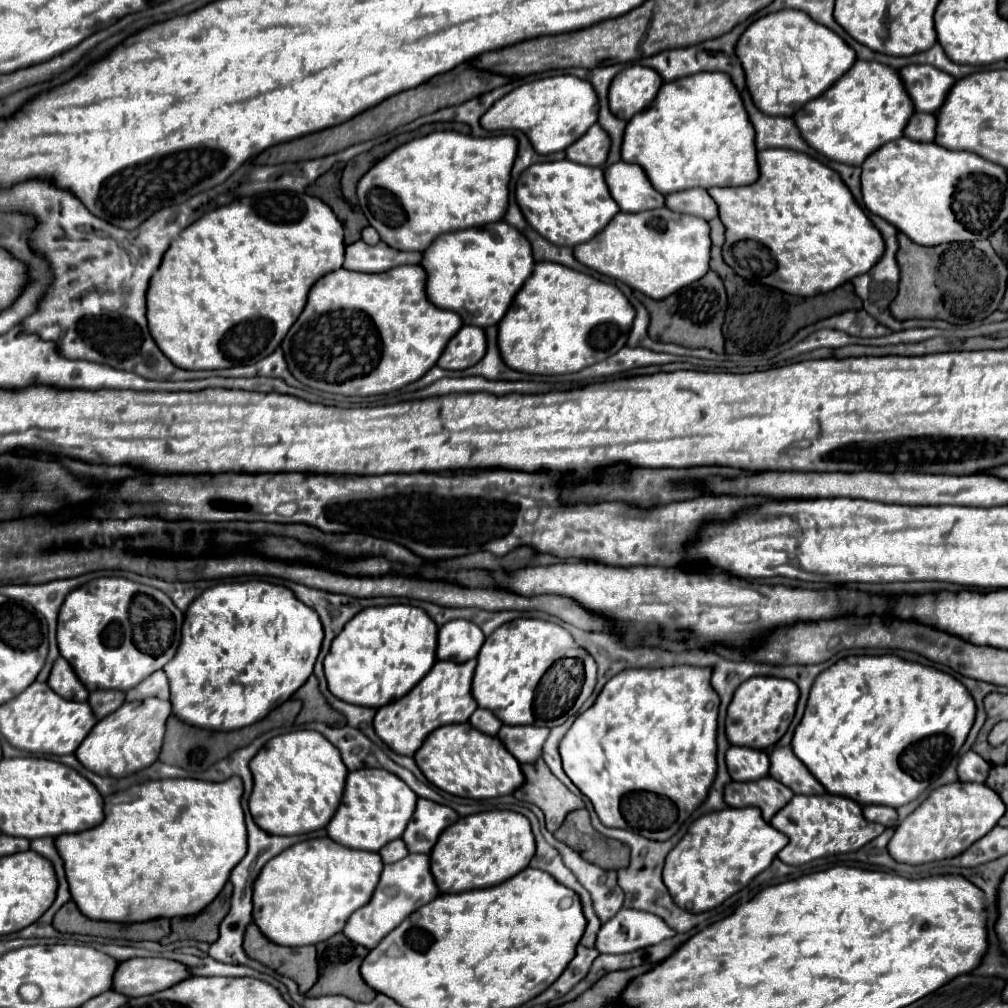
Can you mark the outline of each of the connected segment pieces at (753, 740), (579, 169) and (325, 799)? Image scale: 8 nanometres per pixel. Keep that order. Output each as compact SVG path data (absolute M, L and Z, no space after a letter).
M777 677L747 679L735 691L733 703L727 709L727 721L725 721L727 739L731 741L731 745L745 745L753 749L773 747L791 725L797 701L799 701L799 687L789 679L777 679Z
M569 159L535 163L525 169L515 185L517 203L527 223L551 243L575 247L593 239L619 213L617 203L609 195L603 169L585 167Z
M291 731L273 737L249 763L255 779L249 797L253 821L273 835L301 835L325 827L335 815L347 779L341 753L317 731Z

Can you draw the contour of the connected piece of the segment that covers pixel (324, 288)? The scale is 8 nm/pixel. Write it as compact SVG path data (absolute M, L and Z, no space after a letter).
M401 265L385 273L357 273L343 267L321 277L309 291L309 301L285 335L281 349L291 375L303 385L337 395L381 395L421 379L441 357L449 339L461 329L457 313L435 307L425 293L427 271L421 265Z

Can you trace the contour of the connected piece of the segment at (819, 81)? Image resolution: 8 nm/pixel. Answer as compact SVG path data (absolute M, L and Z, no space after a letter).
M781 9L753 21L737 43L737 55L757 109L783 117L793 117L809 101L823 95L857 59L837 33L797 9Z

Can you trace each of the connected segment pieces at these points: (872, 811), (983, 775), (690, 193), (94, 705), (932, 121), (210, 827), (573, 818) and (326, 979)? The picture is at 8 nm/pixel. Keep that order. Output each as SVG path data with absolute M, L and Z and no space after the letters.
M865 805L863 807L863 817L869 819L871 823L881 823L885 827L893 827L897 823L895 809L885 807L885 805Z
M967 751L965 755L961 755L961 761L957 765L957 775L959 775L959 781L985 783L989 769L991 765L985 759L981 759L975 751Z
M687 189L687 191L677 191L665 197L667 205L671 211L681 211L681 213L715 213L715 215L699 215L703 219L713 219L719 215L717 203L711 199L711 195L705 189Z
M105 689L93 691L89 695L89 699L87 699L87 703L91 705L93 715L97 715L97 719L103 719L109 713L113 713L115 709L119 709L123 701L125 701L123 691L105 691Z
M913 113L909 125L905 127L905 137L913 141L935 141L935 129L937 129L937 117L925 115L925 113Z
M229 777L221 783L199 779L157 779L133 785L105 797L105 821L83 833L55 839L65 861L71 897L89 919L151 921L203 911L223 889L233 867L247 853L247 827L241 809L243 781Z
M587 809L571 811L553 835L555 839L569 843L585 861L599 865L601 869L621 869L629 865L629 847L597 833L591 827Z
M343 933L333 935L331 939L323 941L317 945L317 961L319 961L319 981L309 989L309 997L319 997L319 995L345 995L353 1001L371 1001L377 993L369 989L359 973L363 957L367 957L367 949L363 945L357 945L349 941Z

